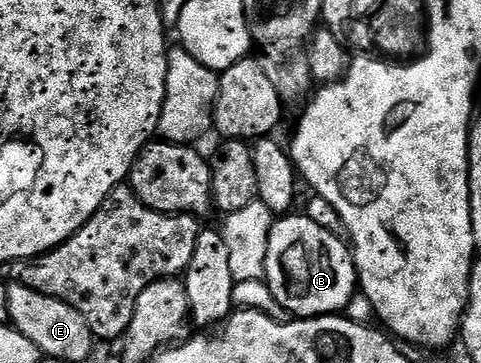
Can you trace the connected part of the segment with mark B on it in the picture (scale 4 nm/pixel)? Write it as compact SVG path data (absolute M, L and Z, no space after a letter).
M297 212L274 221L264 281L268 282L271 292L275 292L275 300L279 300L290 315L298 319L322 318L324 314L344 311L353 301L359 290L357 263L346 239L342 238L336 238L313 218L300 218Z

